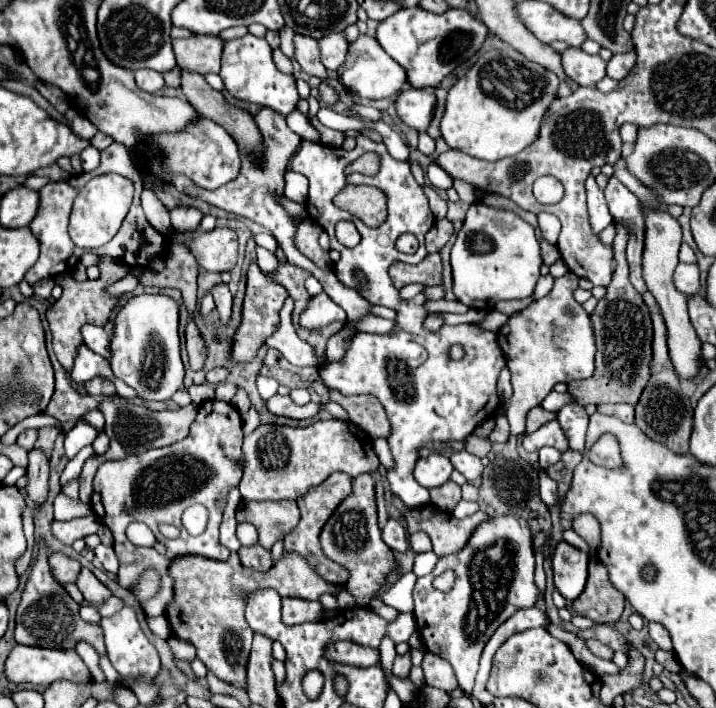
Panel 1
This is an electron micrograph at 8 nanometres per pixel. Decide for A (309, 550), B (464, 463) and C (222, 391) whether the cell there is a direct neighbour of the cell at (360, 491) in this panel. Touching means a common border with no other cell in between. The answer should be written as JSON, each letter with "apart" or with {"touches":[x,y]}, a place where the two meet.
{"A":{"touches":[323,528]},"B":"apart","C":"apart"}

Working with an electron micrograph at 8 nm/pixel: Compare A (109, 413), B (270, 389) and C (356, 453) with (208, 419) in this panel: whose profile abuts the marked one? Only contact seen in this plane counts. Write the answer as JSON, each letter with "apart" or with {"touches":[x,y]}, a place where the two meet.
{"A":{"touches":[158,447]},"B":"apart","C":{"touches":[244,460]}}

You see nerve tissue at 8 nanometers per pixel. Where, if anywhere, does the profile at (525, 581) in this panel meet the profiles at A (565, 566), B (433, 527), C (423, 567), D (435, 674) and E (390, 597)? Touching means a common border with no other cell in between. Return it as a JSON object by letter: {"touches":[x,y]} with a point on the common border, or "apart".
{"A":"apart","B":{"touches":[466,540]},"C":{"touches":[431,570]},"D":{"touches":[448,662]},"E":{"touches":[413,596]}}

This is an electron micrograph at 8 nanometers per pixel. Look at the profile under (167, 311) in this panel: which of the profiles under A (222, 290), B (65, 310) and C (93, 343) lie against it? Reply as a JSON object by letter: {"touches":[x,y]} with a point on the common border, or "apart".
{"A":"apart","B":{"touches":[117,308]},"C":{"touches":[110,347]}}

